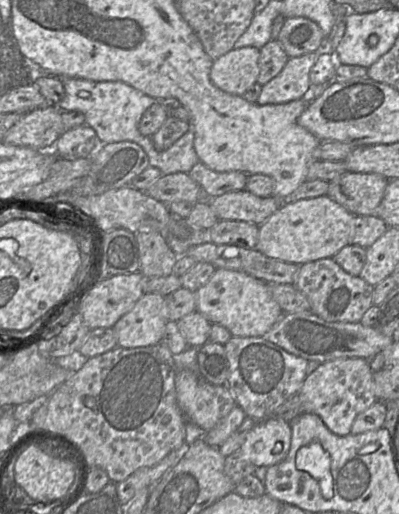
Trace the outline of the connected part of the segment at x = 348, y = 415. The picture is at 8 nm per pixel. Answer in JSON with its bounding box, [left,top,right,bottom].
[298,357,377,436]

